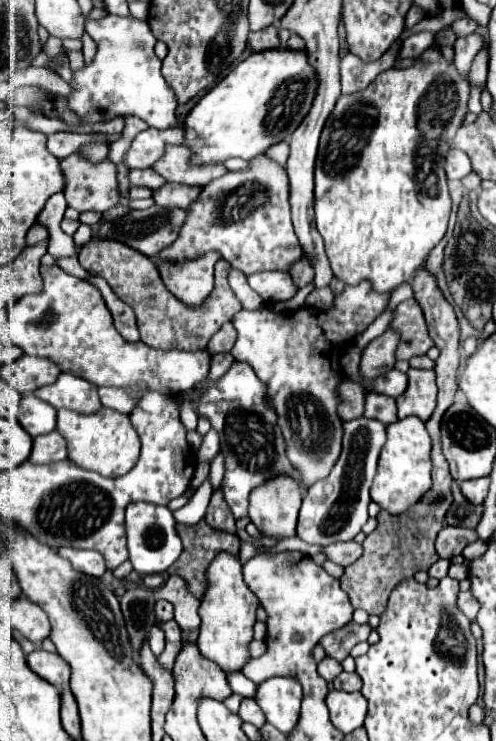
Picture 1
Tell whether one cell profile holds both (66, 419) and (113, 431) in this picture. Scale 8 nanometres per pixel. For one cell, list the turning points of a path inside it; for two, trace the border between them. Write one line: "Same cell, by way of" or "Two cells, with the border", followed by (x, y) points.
Same cell, by way of (76, 434)

